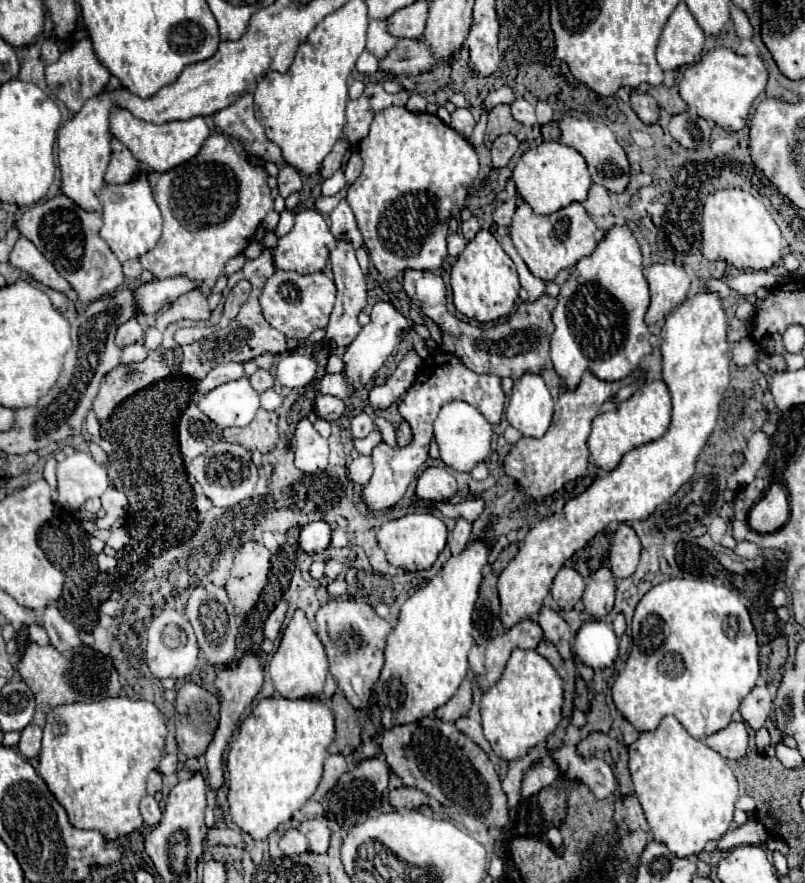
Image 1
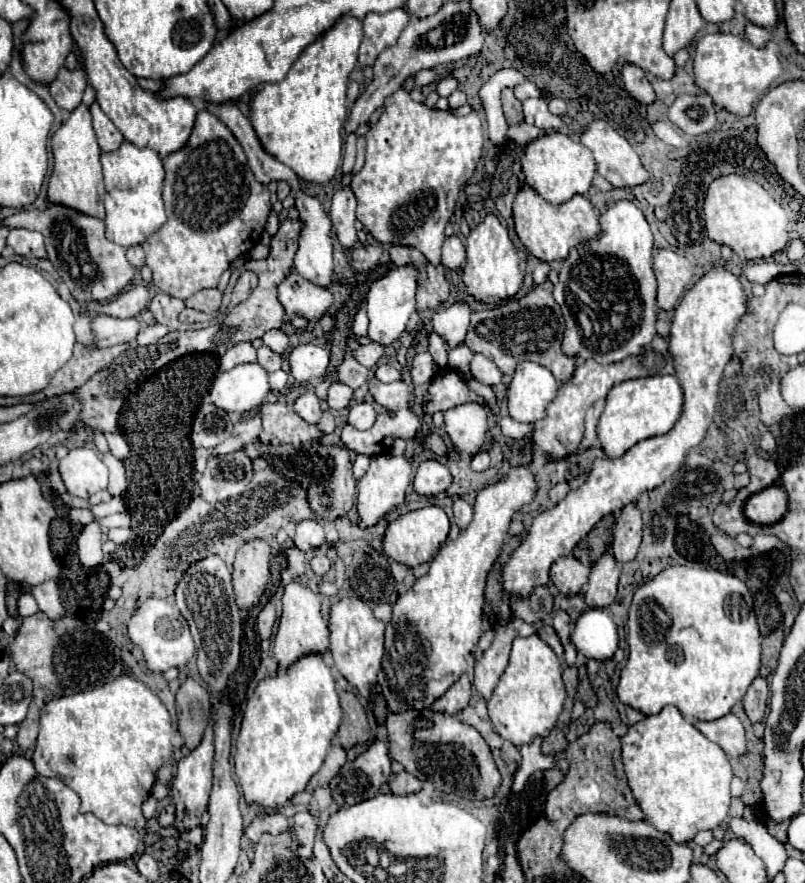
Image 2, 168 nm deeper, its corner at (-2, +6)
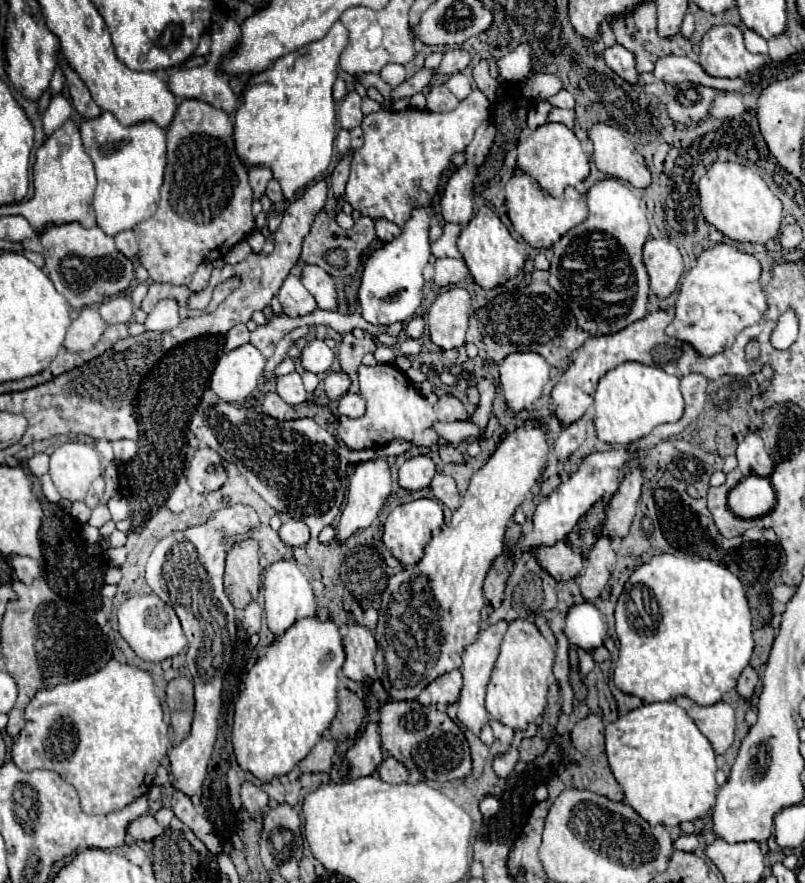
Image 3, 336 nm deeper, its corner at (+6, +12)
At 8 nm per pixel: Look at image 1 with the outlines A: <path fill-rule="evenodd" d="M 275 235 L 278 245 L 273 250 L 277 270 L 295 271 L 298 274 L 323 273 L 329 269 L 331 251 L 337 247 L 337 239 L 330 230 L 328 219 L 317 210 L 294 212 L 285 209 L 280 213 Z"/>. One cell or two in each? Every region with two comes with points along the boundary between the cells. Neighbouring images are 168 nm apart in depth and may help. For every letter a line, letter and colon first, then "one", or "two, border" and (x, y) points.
A: two, border (296, 213), (293, 226), (279, 238)

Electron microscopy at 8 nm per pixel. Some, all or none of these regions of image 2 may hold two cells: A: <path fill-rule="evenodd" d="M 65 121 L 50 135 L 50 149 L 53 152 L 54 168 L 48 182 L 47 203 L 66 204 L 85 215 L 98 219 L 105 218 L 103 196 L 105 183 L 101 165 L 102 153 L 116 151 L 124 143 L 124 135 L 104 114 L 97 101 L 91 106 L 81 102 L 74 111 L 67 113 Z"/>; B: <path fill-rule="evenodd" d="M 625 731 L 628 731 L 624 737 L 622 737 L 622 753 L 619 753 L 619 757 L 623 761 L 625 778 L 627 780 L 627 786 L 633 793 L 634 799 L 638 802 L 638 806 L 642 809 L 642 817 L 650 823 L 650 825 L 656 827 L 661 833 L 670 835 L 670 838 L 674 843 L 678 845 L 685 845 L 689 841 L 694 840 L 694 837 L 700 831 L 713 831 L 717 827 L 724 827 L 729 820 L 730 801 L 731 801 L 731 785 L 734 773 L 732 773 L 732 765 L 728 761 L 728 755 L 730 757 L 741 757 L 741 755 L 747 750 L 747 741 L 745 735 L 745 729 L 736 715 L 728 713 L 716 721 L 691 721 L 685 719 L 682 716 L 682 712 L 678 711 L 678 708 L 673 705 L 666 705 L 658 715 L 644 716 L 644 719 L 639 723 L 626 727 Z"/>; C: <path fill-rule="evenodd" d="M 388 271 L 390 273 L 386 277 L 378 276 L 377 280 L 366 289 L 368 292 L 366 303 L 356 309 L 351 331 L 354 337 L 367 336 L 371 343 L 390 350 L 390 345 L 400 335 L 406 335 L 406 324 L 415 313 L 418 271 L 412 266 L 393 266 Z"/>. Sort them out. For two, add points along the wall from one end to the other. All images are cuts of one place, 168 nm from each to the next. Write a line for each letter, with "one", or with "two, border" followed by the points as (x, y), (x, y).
A: two, border (89, 106), (97, 144), (103, 152)
B: two, border (693, 721), (692, 723), (707, 738), (715, 742), (728, 754)
C: two, border (363, 305), (368, 320), (367, 335)

